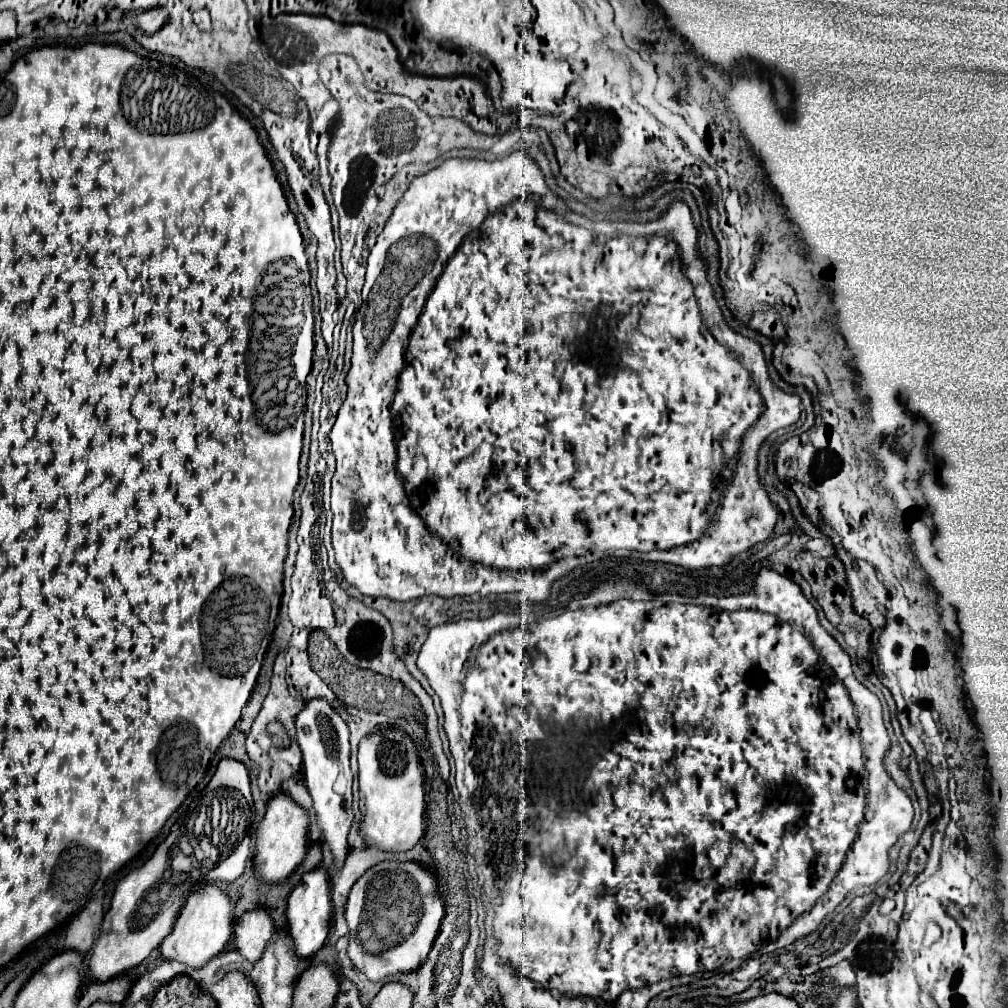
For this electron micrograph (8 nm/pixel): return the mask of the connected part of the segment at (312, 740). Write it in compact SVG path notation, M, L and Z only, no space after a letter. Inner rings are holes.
M311 698L303 704L295 716L295 742L303 754L303 778L313 798L317 822L323 832L323 840L329 844L335 866L343 864L347 854L347 832L353 822L351 810L351 768L349 768L349 728L339 712L325 698Z

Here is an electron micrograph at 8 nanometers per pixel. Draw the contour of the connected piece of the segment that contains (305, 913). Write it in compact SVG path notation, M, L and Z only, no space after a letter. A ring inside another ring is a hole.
M315 868L303 876L301 884L289 894L289 900L287 900L289 932L293 936L295 952L299 956L309 958L325 944L325 938L329 934L331 914L333 914L333 904L331 904L331 894L329 894L329 874L323 868Z

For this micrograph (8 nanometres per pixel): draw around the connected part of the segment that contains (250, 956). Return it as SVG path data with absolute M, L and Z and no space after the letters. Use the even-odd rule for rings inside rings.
M253 908L243 912L241 918L237 918L233 940L237 950L249 962L257 962L265 952L265 946L271 940L273 932L275 932L275 926L271 916L263 908Z

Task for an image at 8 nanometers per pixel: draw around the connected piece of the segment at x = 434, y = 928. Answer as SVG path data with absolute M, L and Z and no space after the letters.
M385 860L353 884L345 916L349 924L347 956L371 982L379 982L391 974L413 972L425 962L445 916L445 904L431 872L417 862Z

